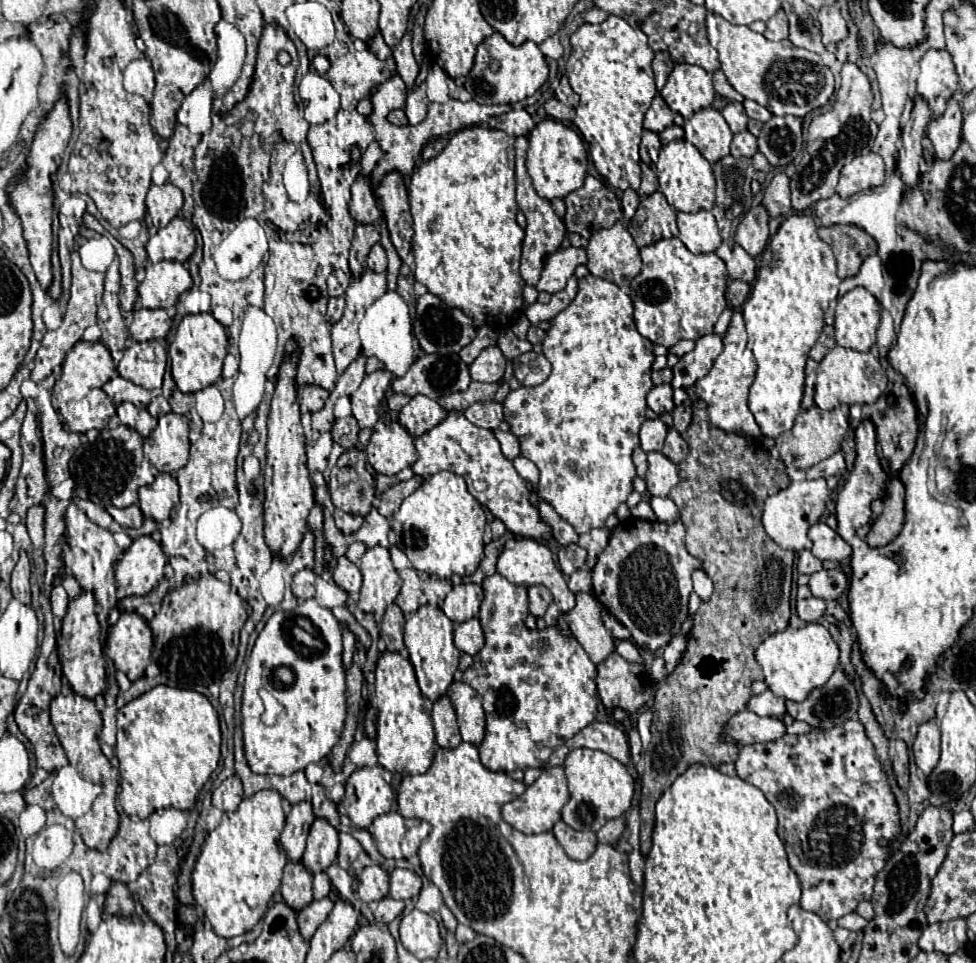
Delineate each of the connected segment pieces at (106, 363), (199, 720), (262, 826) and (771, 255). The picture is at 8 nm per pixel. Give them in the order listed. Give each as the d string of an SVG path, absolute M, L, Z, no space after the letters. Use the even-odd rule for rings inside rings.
M78 341L62 363L62 375L54 385L54 397L58 401L58 411L66 425L74 433L86 433L90 429L108 427L110 419L116 415L112 399L102 391L102 385L114 375L114 363L110 351L100 343Z
M158 685L144 695L132 699L116 715L118 723L118 743L114 753L120 761L120 795L118 803L132 819L146 819L154 809L176 807L180 811L190 811L196 803L198 791L210 779L212 771L218 767L221 758L221 730L216 709L206 695L190 689L178 689L168 685Z
M266 789L252 797L246 797L234 813L224 813L220 825L208 833L192 871L192 897L194 903L202 907L204 917L210 921L216 935L224 939L244 935L252 931L254 925L264 917L272 895L280 889L282 869L288 863L288 857L280 845L284 819L282 797L274 789Z
M802 213L788 215L766 245L758 279L748 301L742 305L748 347L758 363L748 407L760 431L770 439L792 429L794 417L800 411L808 351L822 333L824 311L830 301L836 299L838 285L840 277L836 275L834 253L830 245L818 237L814 219Z

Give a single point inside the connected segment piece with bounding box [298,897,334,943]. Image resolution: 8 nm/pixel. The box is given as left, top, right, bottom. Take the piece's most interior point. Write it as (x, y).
(310, 918)

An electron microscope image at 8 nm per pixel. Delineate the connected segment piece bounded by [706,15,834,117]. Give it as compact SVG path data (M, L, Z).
M720 15L706 17L706 29L710 45L718 49L722 71L728 83L746 99L768 107L772 113L804 117L814 109L830 103L834 95L834 75L822 63L818 53L798 49L788 39L770 41L750 27L732 25Z

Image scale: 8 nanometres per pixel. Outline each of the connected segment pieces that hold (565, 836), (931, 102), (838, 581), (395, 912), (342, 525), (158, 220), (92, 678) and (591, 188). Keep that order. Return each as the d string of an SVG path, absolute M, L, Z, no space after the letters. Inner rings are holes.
M558 821L554 825L554 837L564 847L566 855L570 859L576 859L576 861L586 861L594 853L596 845L598 845L596 833L592 833L592 831L588 831L588 833L574 831L564 821Z
M928 51L920 63L916 95L930 107L930 119L938 119L946 111L946 103L956 91L958 79L948 51Z
M832 569L832 571L818 571L818 573L812 573L810 575L810 591L814 597L820 597L824 601L832 601L836 599L848 585L848 579L844 575L844 571L840 569Z
M384 897L378 905L376 905L376 911L374 911L374 919L376 923L382 923L382 925L388 925L390 921L398 919L404 911L404 901L396 901L392 897Z
M338 509L334 511L334 519L336 519L336 527L346 535L358 531L364 521L362 515L346 515L346 511L338 511Z
M166 183L162 187L152 185L146 197L146 207L154 227L166 227L166 223L170 223L170 219L174 219L182 209L182 203L182 191L178 191L178 187L174 187L172 183Z
M82 591L76 599L72 599L62 619L62 631L58 641L58 655L60 655L64 677L68 679L70 687L78 695L86 695L90 699L106 691L106 673L104 673L106 659L102 653L102 643L100 643L100 623L94 609L96 609L96 603L90 591Z
M588 175L584 185L566 195L566 229L590 239L596 231L612 227L622 217L618 197L596 177Z

